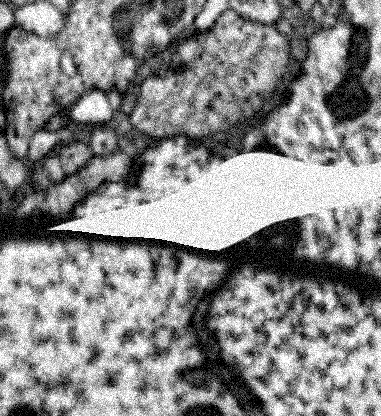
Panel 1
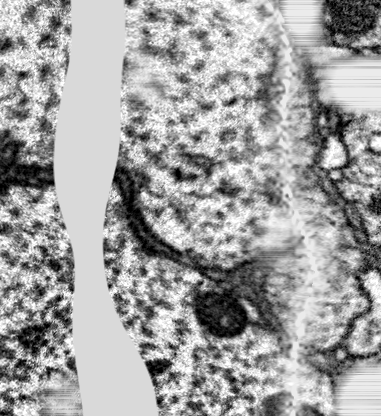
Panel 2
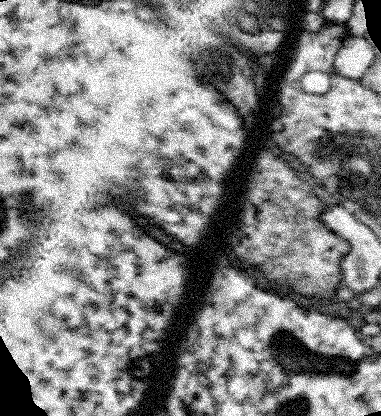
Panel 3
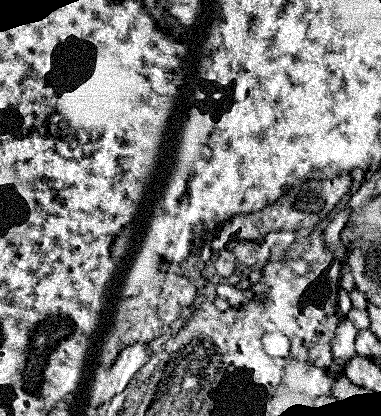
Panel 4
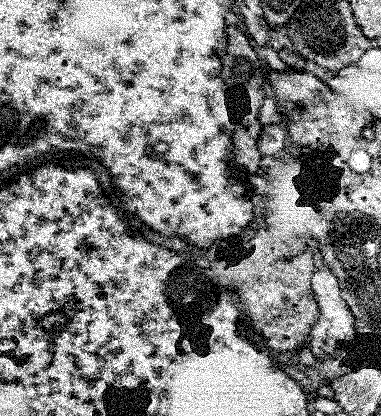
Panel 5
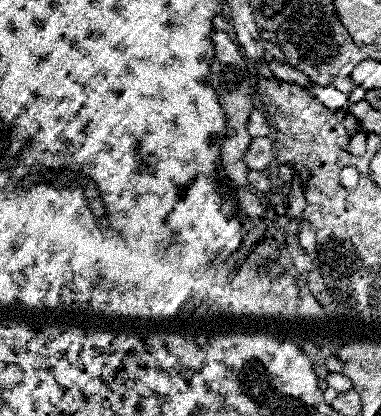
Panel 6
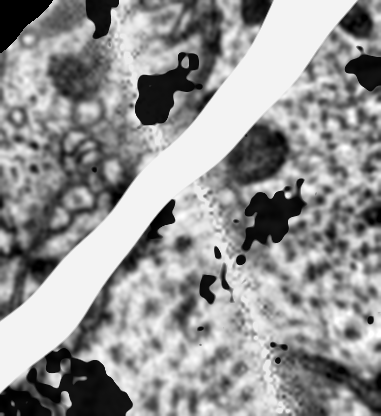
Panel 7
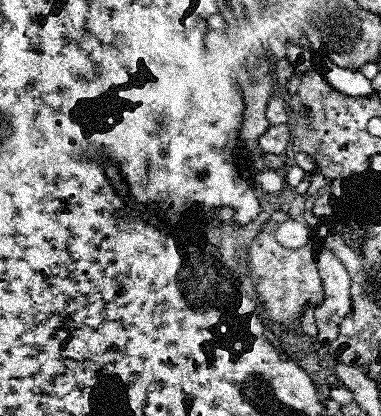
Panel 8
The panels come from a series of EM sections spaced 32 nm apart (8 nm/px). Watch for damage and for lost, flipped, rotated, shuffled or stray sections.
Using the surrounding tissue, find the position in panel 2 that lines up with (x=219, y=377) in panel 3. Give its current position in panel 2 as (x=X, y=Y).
(x=213, y=414)

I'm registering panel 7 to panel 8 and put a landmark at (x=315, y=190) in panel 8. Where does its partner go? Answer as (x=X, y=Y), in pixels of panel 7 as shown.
(x=84, y=133)

